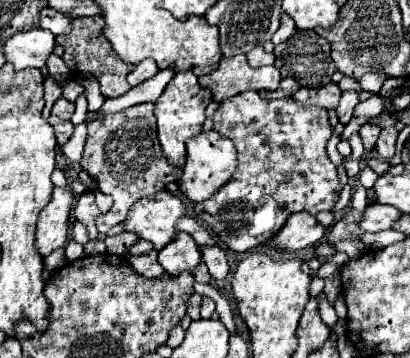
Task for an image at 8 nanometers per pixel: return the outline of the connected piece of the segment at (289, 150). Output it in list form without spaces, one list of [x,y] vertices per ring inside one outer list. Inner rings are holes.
[[[247,91],[239,97],[231,97],[219,105],[213,119],[213,131],[233,141],[237,149],[237,169],[211,199],[201,201],[193,207],[197,217],[205,221],[213,235],[217,235],[231,251],[245,253],[251,251],[265,241],[269,241],[287,221],[289,215],[297,211],[307,211],[311,215],[317,215],[319,211],[331,211],[337,203],[337,169],[329,161],[325,145],[331,139],[331,125],[327,121],[325,109],[301,109],[301,105],[295,105],[293,99],[261,99],[259,93]]]

